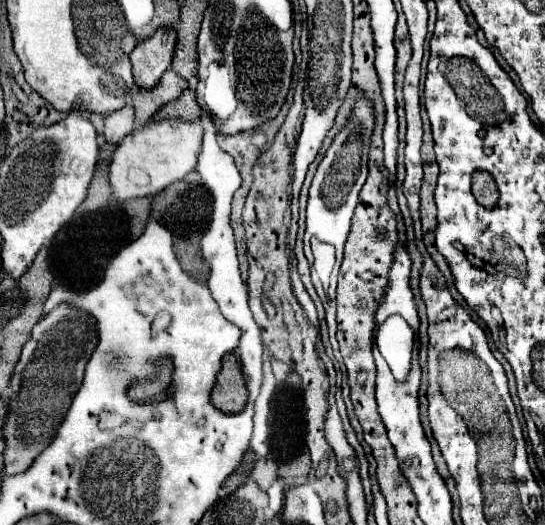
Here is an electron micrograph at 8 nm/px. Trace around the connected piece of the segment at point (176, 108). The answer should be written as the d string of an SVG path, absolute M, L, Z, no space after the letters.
M186 88L176 100L168 102L162 106L156 114L154 120L166 120L166 118L178 118L178 120L198 120L202 116L202 108L196 100L194 90Z

